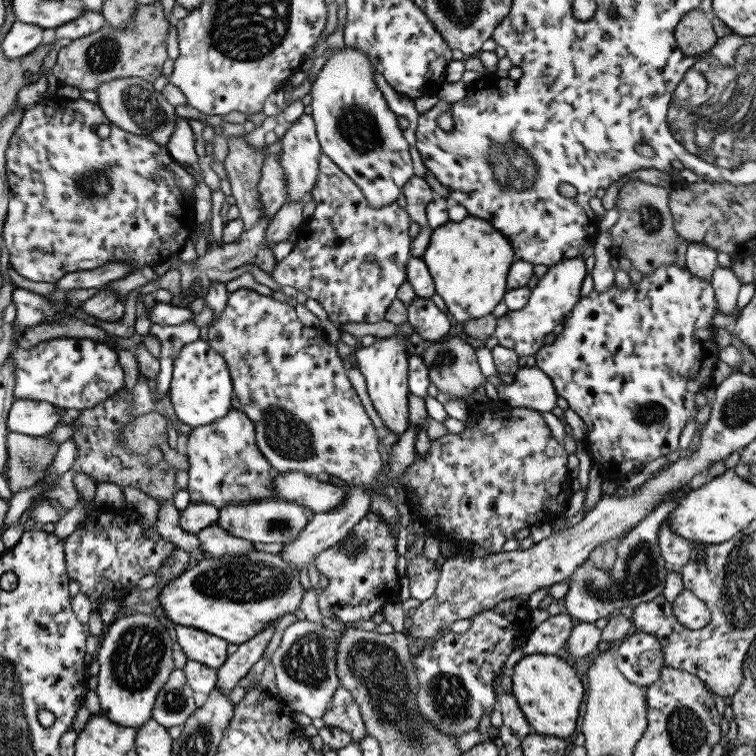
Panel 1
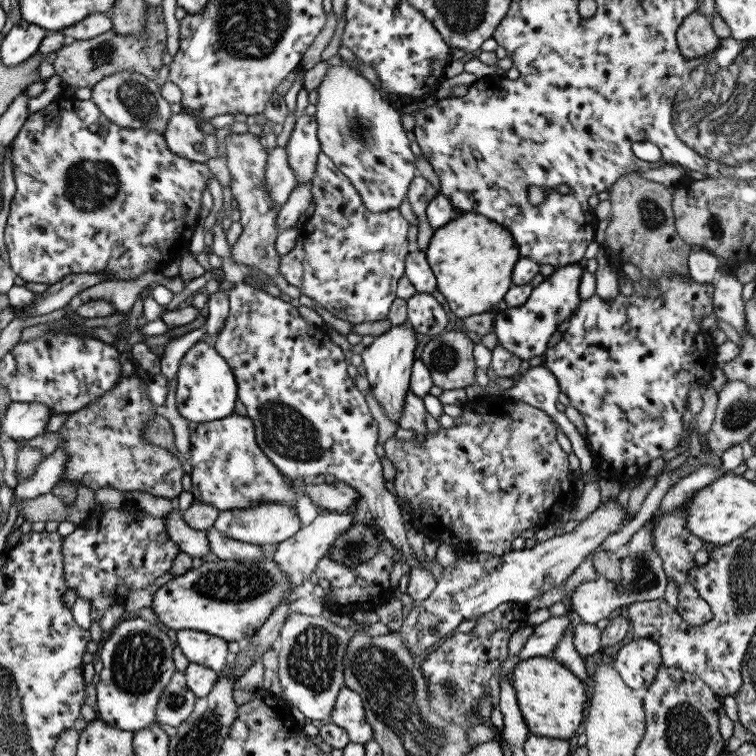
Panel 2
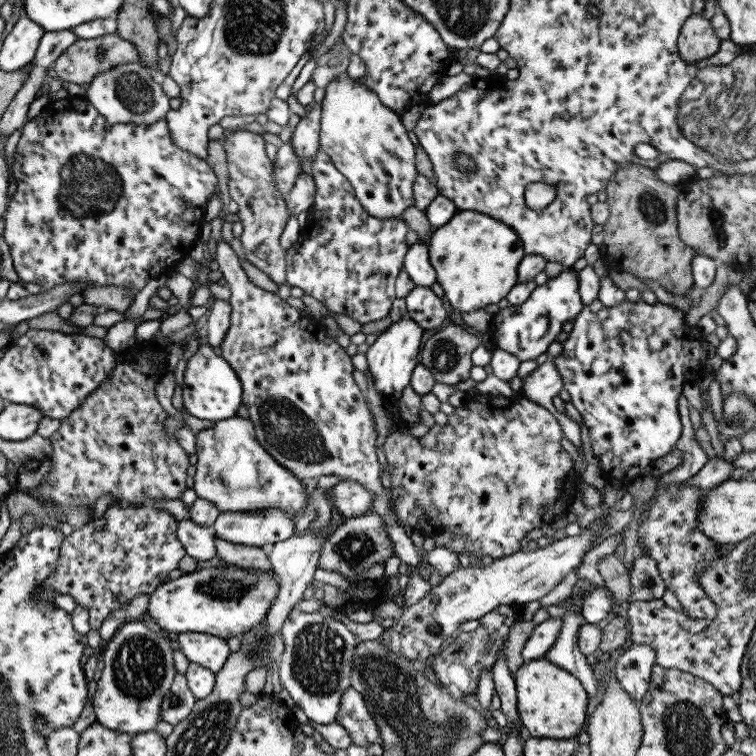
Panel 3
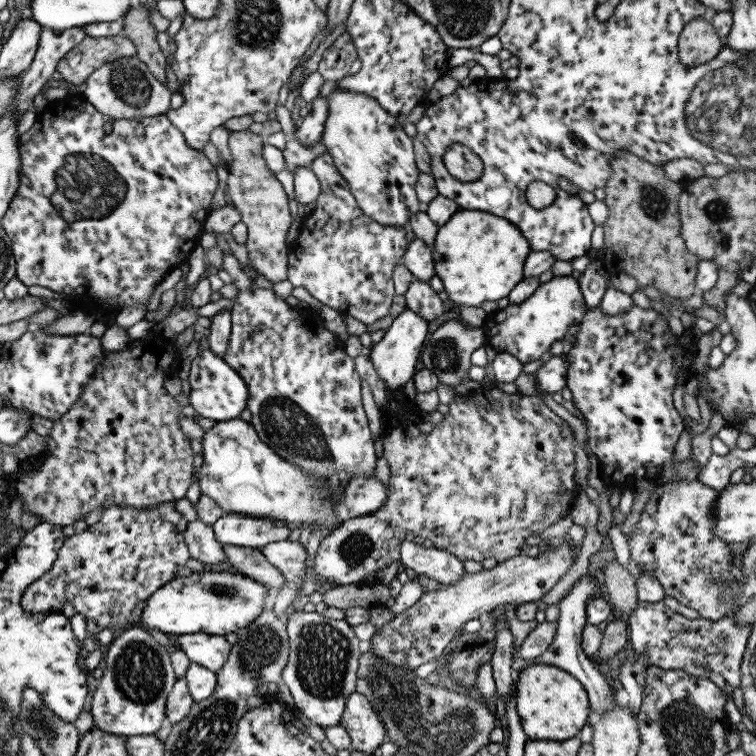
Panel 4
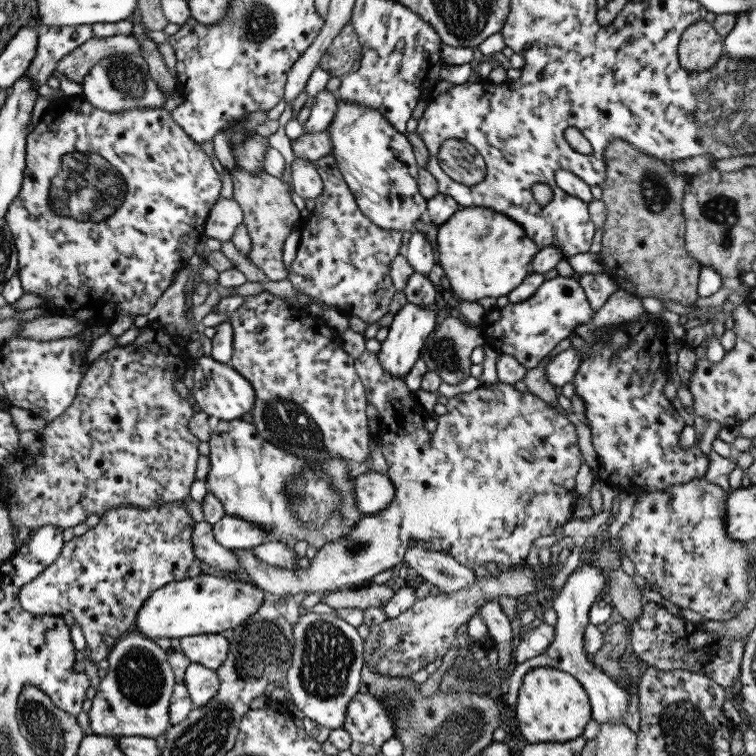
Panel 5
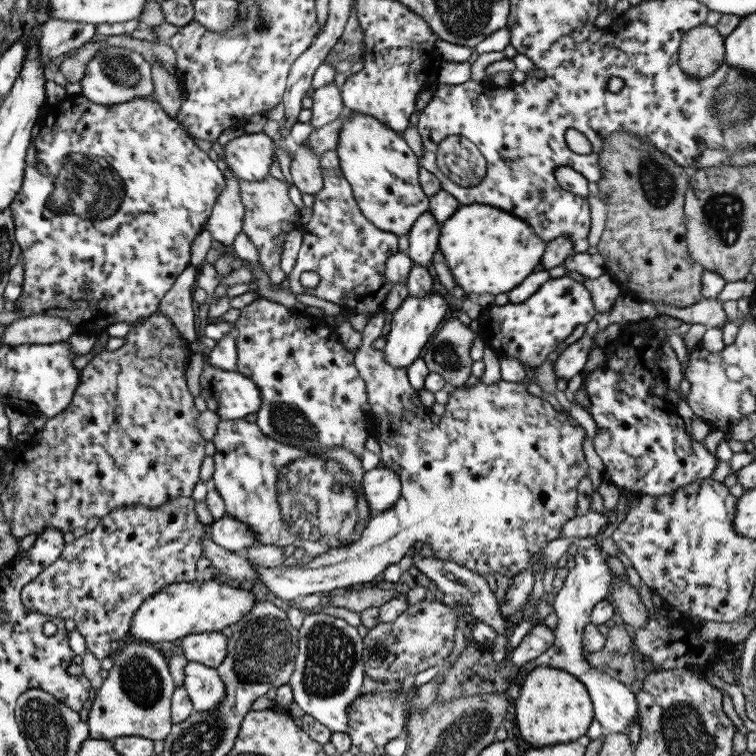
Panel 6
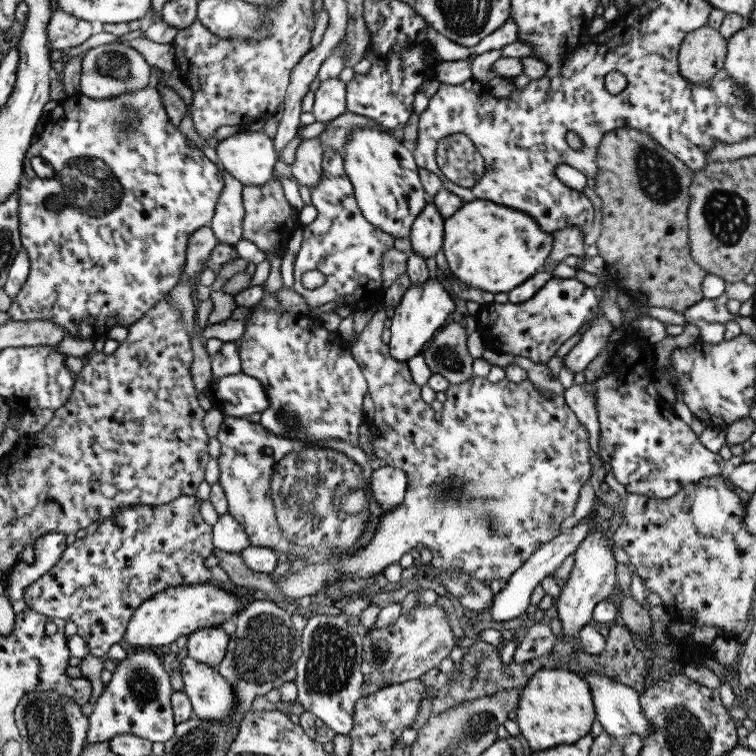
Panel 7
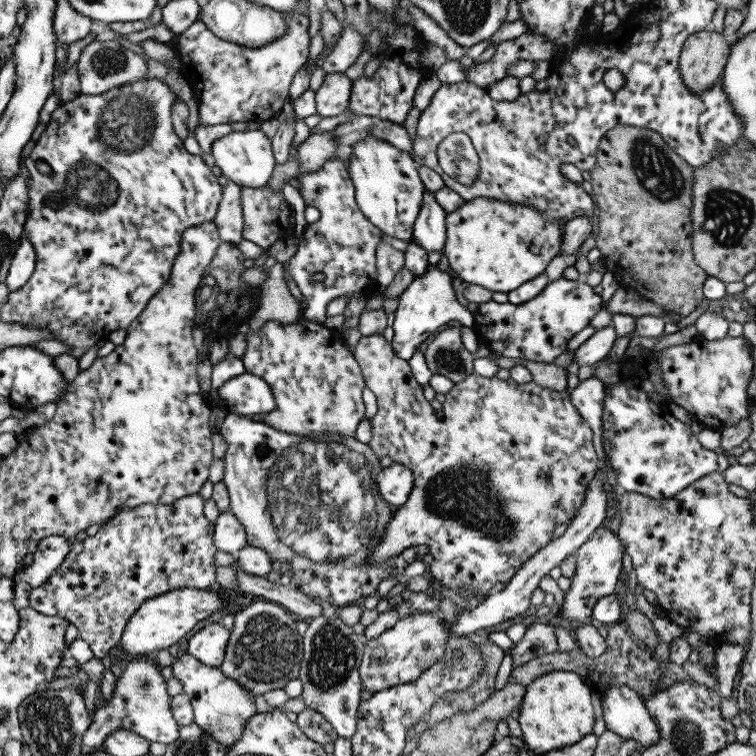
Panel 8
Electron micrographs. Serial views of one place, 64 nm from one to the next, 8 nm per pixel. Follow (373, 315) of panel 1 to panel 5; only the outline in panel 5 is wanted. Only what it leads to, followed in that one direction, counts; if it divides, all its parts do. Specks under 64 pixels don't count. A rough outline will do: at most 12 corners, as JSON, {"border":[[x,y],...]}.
{"border":[[332,153],[287,278],[368,325],[402,232],[364,216]]}

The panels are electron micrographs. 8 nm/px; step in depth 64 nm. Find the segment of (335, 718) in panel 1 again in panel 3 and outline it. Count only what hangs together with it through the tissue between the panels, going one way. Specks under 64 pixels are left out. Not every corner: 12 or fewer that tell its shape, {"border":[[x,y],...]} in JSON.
{"border":[[342,692],[336,722],[356,746],[382,742],[364,697]]}

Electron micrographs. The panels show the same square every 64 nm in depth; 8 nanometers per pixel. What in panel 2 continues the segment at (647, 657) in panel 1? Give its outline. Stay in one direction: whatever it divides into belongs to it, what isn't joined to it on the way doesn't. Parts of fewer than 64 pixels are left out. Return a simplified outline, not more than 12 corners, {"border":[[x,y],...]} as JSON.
{"border":[[631,637],[613,667],[639,695],[662,664],[652,640]]}

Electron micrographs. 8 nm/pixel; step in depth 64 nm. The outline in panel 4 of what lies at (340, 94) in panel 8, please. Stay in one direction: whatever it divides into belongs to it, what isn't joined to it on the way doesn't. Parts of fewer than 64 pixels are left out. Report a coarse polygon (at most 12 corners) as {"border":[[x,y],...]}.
{"border":[[317,97],[295,138],[312,147],[324,132],[329,99]]}

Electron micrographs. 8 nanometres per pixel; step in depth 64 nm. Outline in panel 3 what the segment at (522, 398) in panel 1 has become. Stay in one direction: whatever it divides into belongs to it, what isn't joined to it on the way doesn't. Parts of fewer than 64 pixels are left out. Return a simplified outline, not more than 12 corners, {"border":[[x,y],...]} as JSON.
{"border":[[554,361],[536,367],[518,396],[556,414],[553,398],[564,388]]}

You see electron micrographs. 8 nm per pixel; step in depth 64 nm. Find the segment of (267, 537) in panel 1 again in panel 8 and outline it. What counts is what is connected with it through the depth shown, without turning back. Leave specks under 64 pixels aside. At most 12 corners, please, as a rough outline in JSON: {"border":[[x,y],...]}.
{"border":[[229,511],[219,514],[213,540],[234,555],[248,546],[245,529]]}

